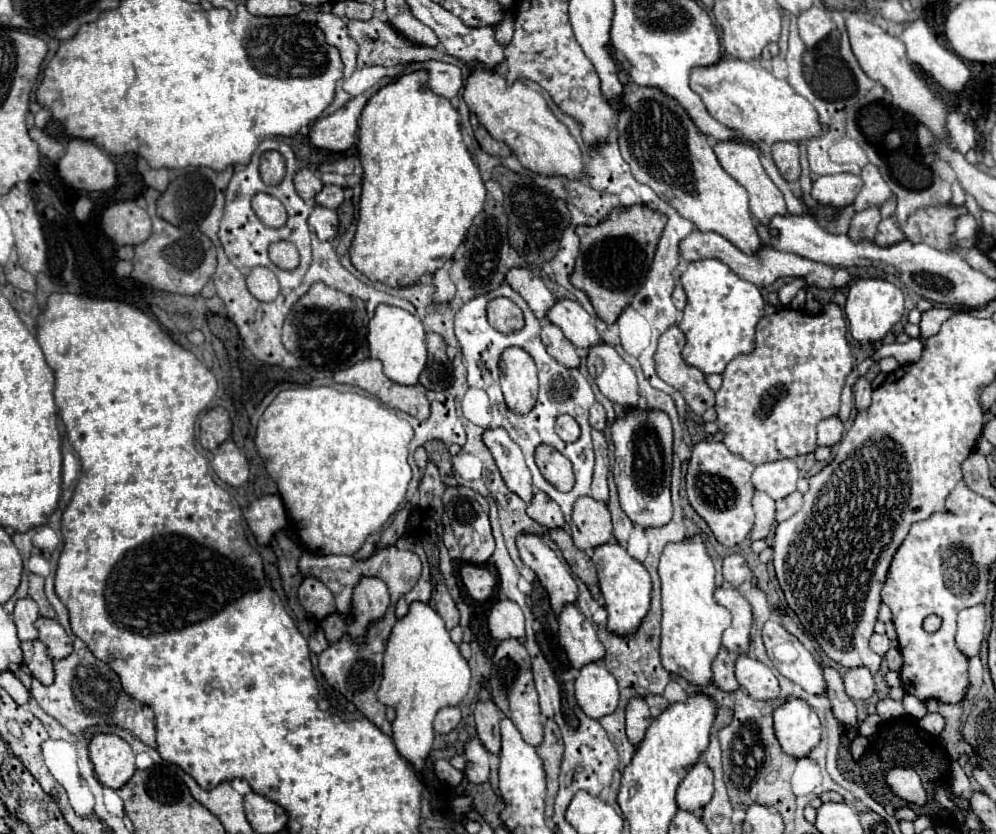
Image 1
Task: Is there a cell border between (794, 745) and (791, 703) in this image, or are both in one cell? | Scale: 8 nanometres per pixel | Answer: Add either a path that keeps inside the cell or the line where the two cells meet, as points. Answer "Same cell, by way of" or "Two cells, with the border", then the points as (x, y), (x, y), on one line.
Same cell, by way of (804, 724)

